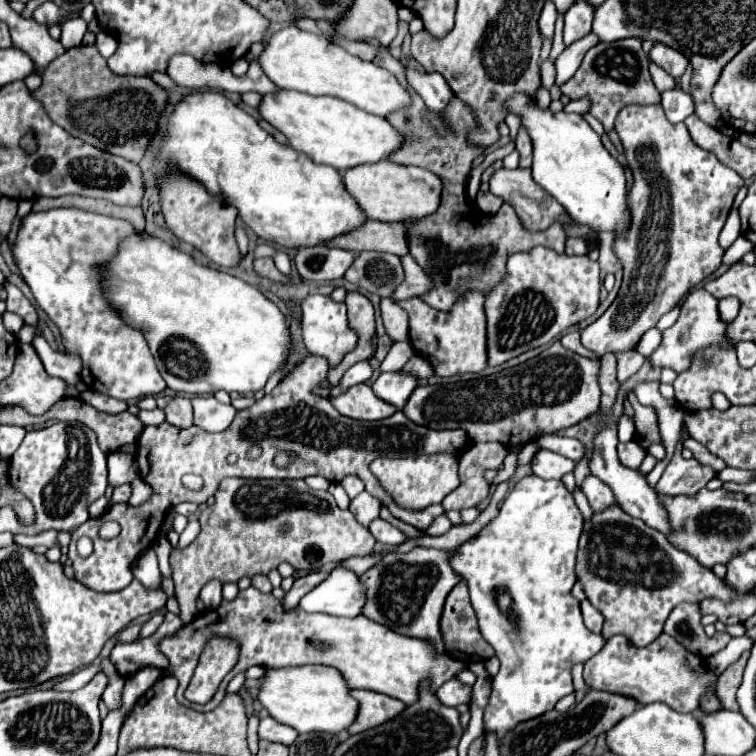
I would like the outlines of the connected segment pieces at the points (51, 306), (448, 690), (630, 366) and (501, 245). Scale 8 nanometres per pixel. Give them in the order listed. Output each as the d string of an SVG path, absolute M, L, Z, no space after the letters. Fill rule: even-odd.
M52 208L46 212L30 212L22 218L20 230L16 234L16 240L12 244L12 258L24 276L26 284L30 286L38 306L48 314L48 318L60 328L62 342L66 352L80 354L84 368L82 368L82 380L92 388L92 384L102 390L104 394L118 398L118 400L138 400L150 394L158 394L166 390L166 382L162 380L160 372L156 370L154 358L146 346L146 340L138 330L126 326L122 318L118 318L118 312L102 298L102 264L110 260L118 248L118 242L124 236L138 234L128 222L108 218L102 214L92 214L80 208Z
M456 678L444 682L438 690L436 690L436 698L444 704L444 706L458 706L458 704L468 704L472 698L472 688L460 684Z
M624 350L624 352L616 352L614 354L618 364L620 364L620 382L624 382L628 376L632 376L634 372L638 372L638 368L644 364L644 356L640 356L634 350Z
M382 54L376 56L374 64L392 72L398 78L398 82L410 92L412 98L408 108L396 110L386 116L386 120L404 136L402 146L388 156L390 162L430 170L442 180L438 210L424 218L410 218L404 222L410 256L422 266L424 272L430 274L432 280L432 288L420 298L432 308L450 310L458 294L464 294L466 290L480 290L482 294L486 294L490 286L496 286L504 278L506 260L510 254L532 250L538 244L548 246L558 254L562 254L566 234L560 222L554 222L550 228L542 232L530 232L524 228L524 224L516 214L494 214L488 218L478 208L472 208L470 204L466 206L464 182L472 168L474 158L484 152L482 146L470 146L464 138L464 130L474 128L472 110L464 102L458 102L458 98L452 98L448 104L448 124L454 132L448 132L444 122L438 116L430 116L430 112L424 108L422 98L410 88L410 84L406 82L406 68L400 60L392 58L390 54Z

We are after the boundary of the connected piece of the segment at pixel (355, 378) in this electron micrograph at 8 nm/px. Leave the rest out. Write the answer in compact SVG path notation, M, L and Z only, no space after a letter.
M358 362L358 364L354 364L352 368L346 370L346 374L344 374L340 386L342 386L342 388L350 388L350 386L354 386L354 384L372 380L372 376L374 376L372 366L370 366L368 362Z

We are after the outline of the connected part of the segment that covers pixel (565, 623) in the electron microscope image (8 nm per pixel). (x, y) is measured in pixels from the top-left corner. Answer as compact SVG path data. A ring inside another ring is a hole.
M534 474L524 476L504 498L500 514L486 524L474 540L462 544L462 548L458 548L450 560L454 570L468 582L480 632L496 650L500 660L500 670L496 676L492 676L492 692L484 708L484 732L496 734L498 742L502 742L502 738L520 722L542 716L544 712L552 710L560 698L572 694L574 688L570 668L576 662L586 662L598 654L606 642L600 634L590 634L590 630L586 630L578 610L578 600L570 594L576 582L574 558L578 552L582 522L584 518L562 480L542 480ZM500 588L504 588L504 592L508 592L512 598L510 614L498 608L496 592Z

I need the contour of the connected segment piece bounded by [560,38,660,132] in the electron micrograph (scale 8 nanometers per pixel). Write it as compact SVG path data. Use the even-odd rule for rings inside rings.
M624 38L614 42L600 42L594 48L590 48L576 70L576 74L564 82L562 94L566 94L570 100L578 100L582 96L588 96L592 100L590 114L598 118L604 126L604 130L614 128L614 118L618 110L626 104L658 104L660 92L656 90L646 62L646 52L642 50L642 42L638 38Z

